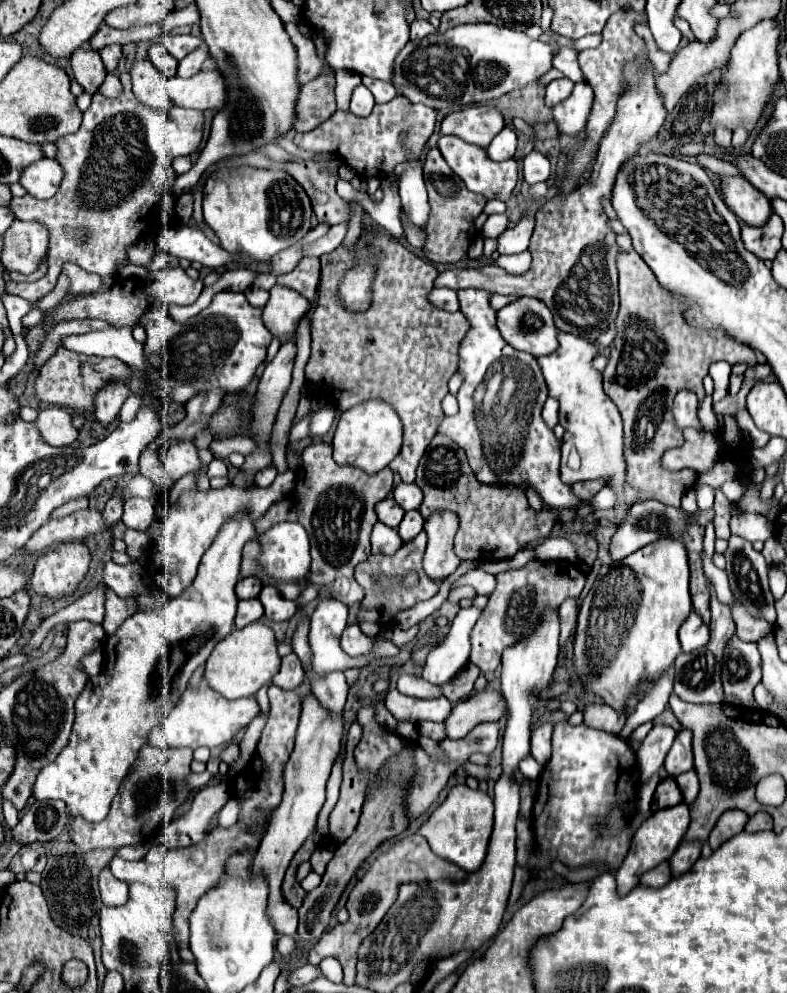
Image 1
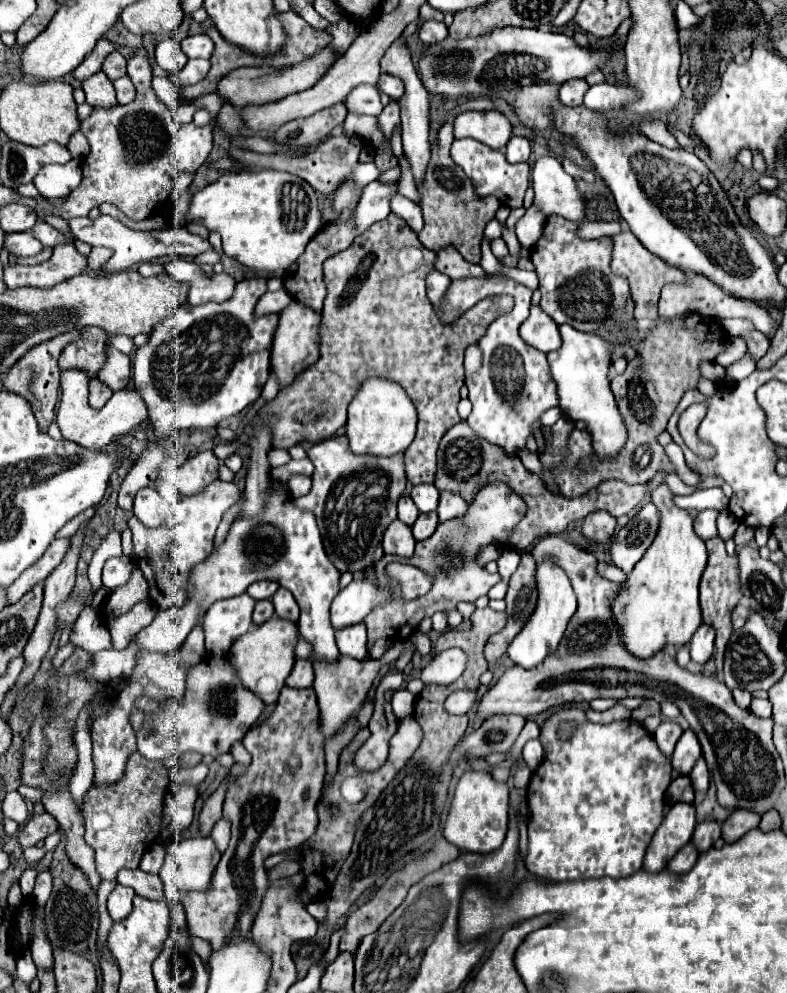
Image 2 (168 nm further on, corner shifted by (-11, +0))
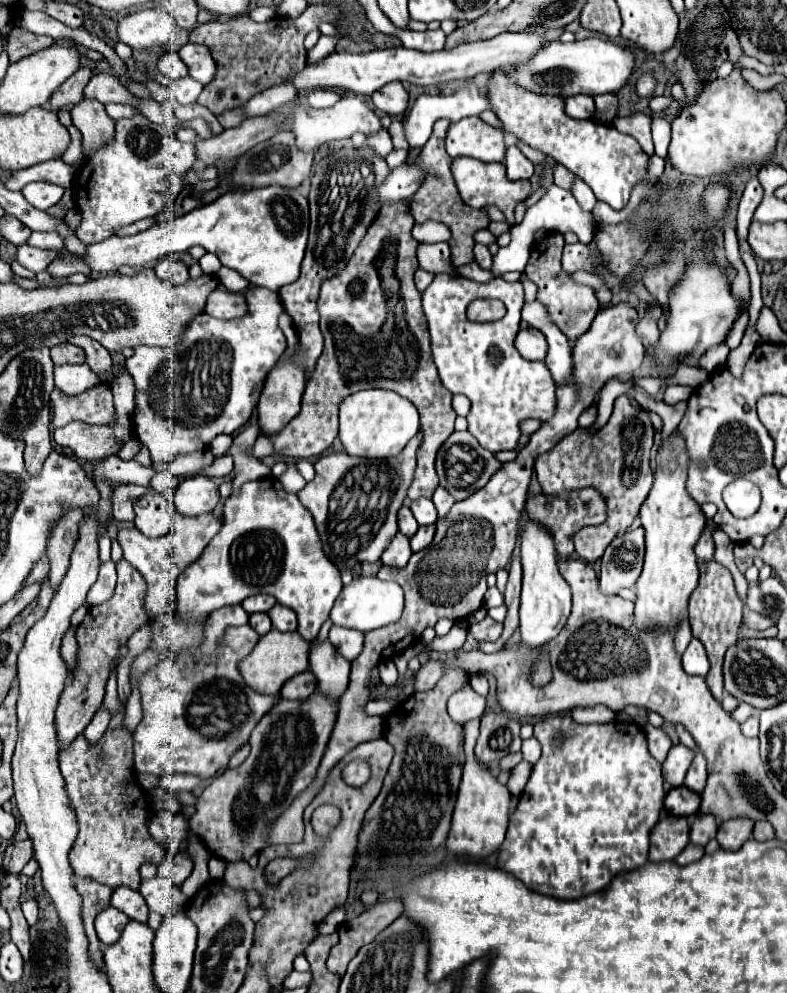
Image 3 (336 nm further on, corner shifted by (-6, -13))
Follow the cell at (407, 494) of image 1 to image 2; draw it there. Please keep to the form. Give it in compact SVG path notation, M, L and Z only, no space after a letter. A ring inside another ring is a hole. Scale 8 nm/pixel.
M420 484L420 486L414 486L412 488L412 500L416 504L416 508L420 512L432 512L438 508L438 496L440 492L436 490L434 484Z

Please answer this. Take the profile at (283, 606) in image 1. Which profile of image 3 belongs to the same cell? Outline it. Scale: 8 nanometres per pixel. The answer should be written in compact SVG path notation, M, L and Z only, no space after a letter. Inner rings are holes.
M277 603L269 611L269 617L271 617L275 629L279 629L279 631L297 631L297 615L295 615L293 609Z

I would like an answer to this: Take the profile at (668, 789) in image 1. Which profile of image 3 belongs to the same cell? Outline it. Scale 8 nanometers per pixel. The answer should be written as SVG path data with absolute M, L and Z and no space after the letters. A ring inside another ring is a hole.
M685 785L671 789L665 797L665 809L673 815L683 815L683 817L695 815L699 811L699 803L701 803L701 795L693 793Z

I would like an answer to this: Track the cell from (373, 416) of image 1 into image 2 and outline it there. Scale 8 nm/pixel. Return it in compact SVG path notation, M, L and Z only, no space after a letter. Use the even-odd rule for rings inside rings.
M370 378L362 384L360 392L354 396L348 406L348 424L346 436L350 450L356 454L370 456L394 456L406 452L416 434L416 410L406 392L388 380Z

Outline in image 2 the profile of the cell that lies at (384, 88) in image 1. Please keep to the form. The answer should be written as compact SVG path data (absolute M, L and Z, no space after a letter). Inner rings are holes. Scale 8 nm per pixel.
M386 72L380 74L378 90L384 92L386 96L390 96L390 100L400 100L404 96L404 84L402 84L402 80L396 78L396 76L390 76Z

